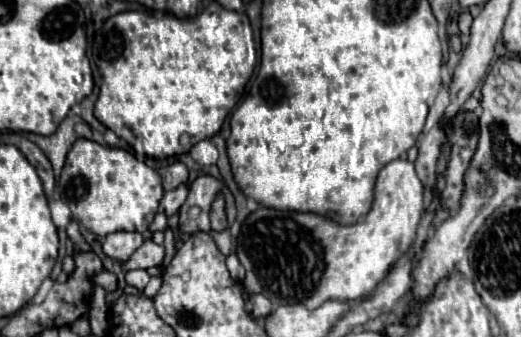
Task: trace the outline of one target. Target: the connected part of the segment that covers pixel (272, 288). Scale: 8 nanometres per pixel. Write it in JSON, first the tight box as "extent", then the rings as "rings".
{"extent":[236,157,424,311],"rings":[[[402,157],[378,173],[372,209],[360,223],[338,225],[314,213],[256,209],[244,219],[236,245],[246,269],[246,291],[260,293],[274,305],[302,303],[310,311],[328,299],[366,299],[416,239],[422,197],[424,187],[414,165]]]}

